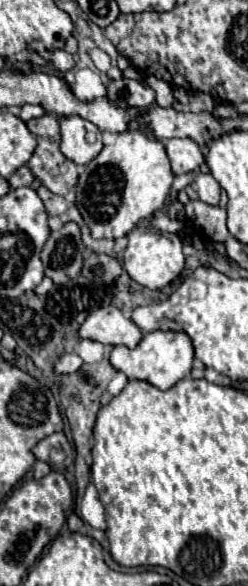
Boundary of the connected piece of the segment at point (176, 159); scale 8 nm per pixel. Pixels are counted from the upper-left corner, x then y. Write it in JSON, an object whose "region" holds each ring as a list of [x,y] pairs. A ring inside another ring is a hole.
{"region":[[[190,138],[166,140],[164,148],[166,148],[166,154],[170,158],[174,174],[192,172],[192,170],[196,170],[204,162],[200,146],[194,140],[190,140]]]}

